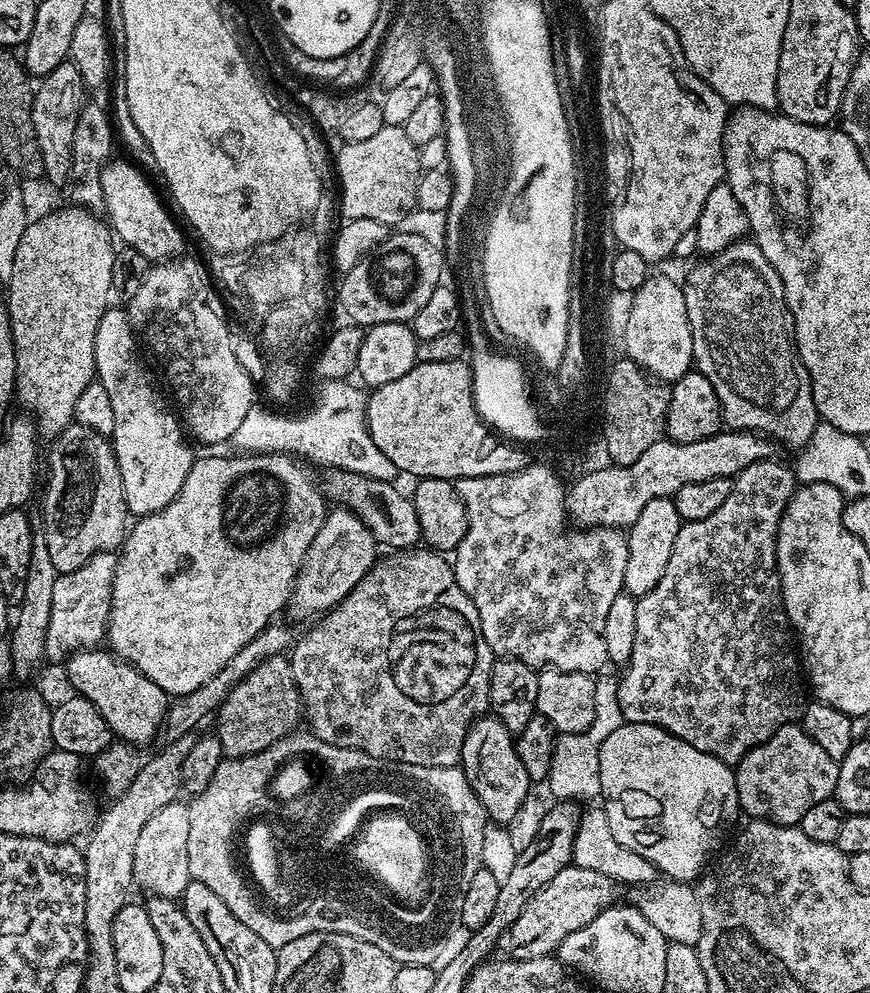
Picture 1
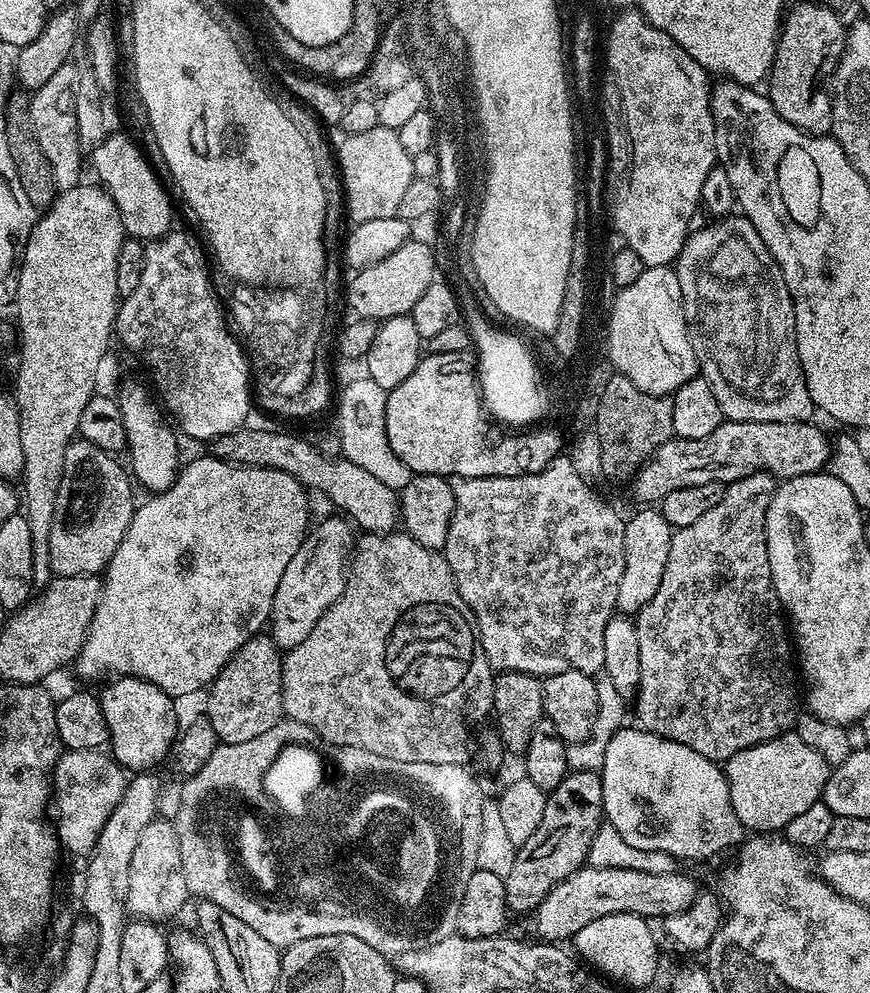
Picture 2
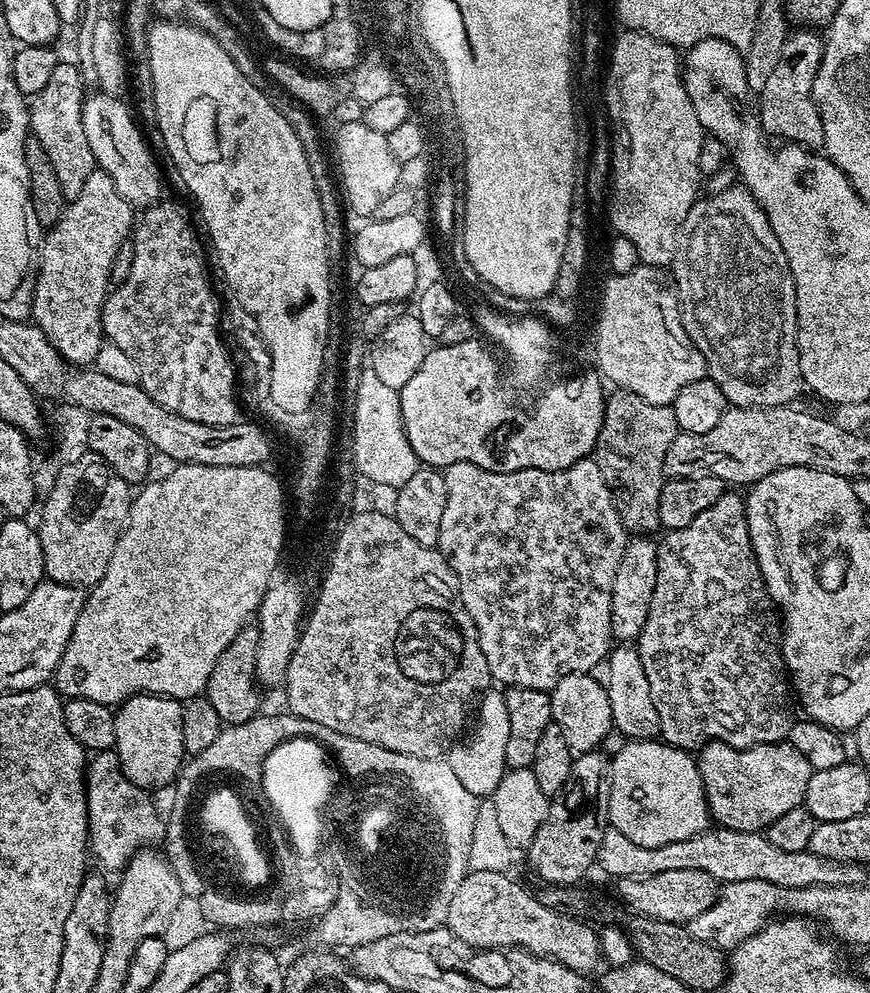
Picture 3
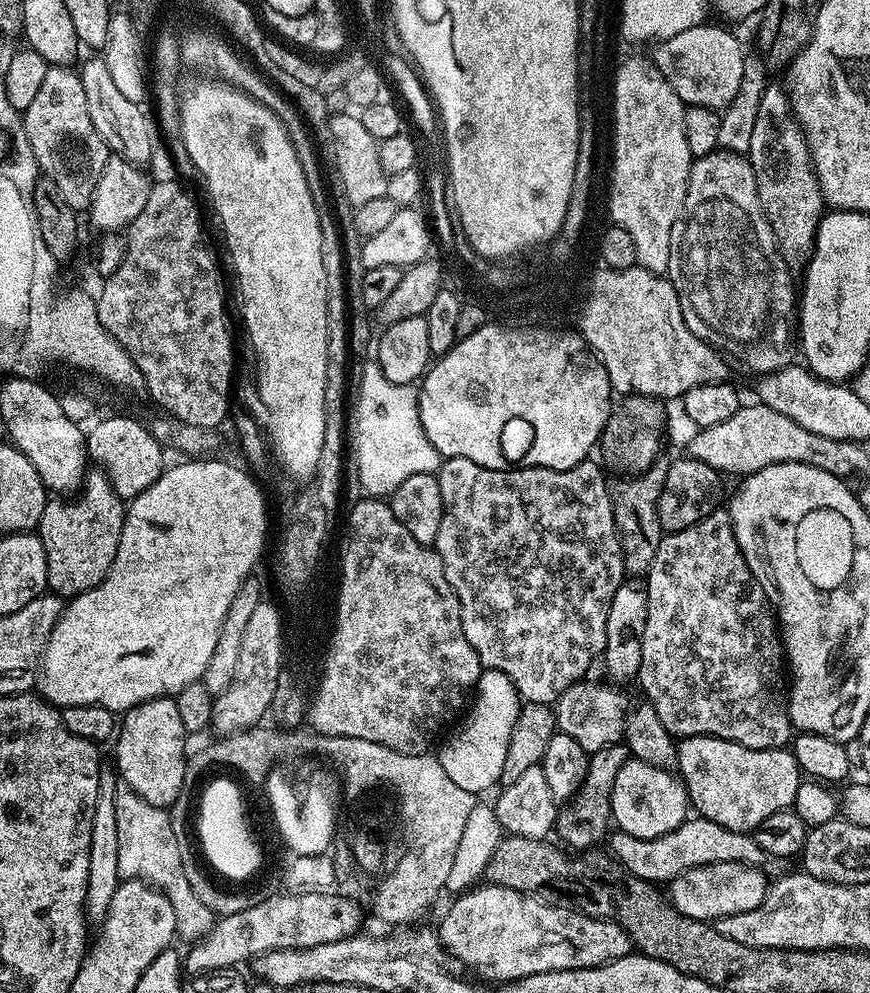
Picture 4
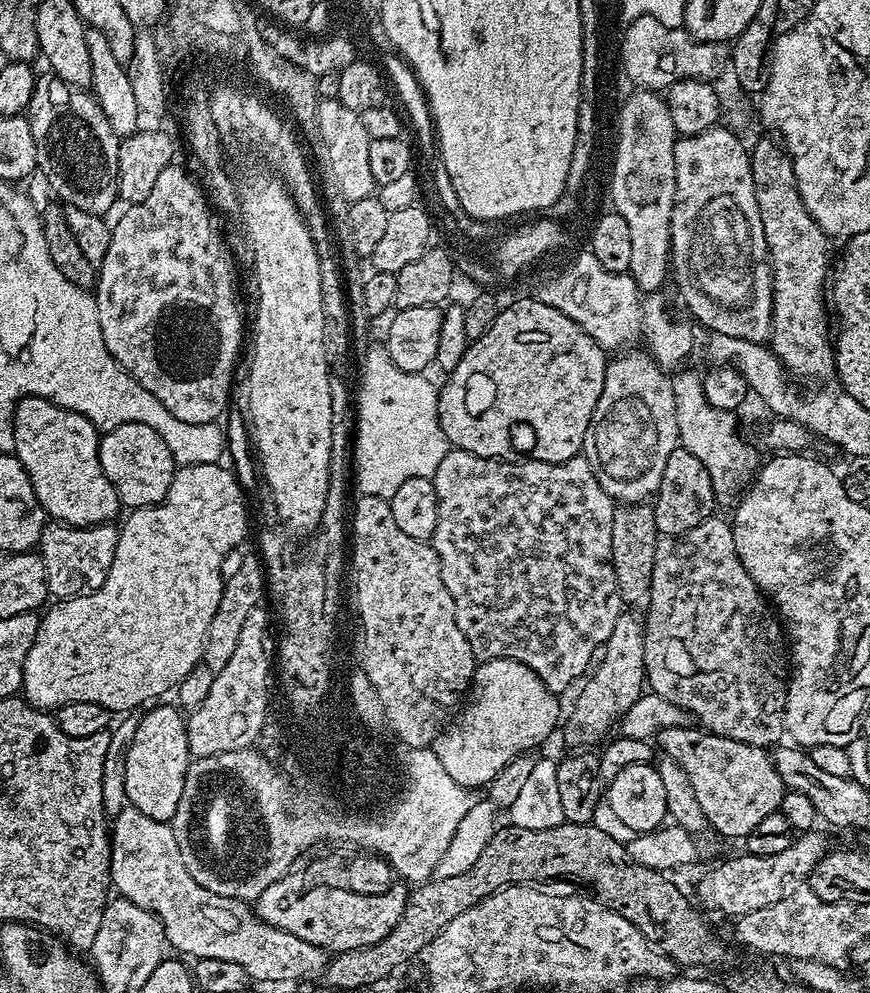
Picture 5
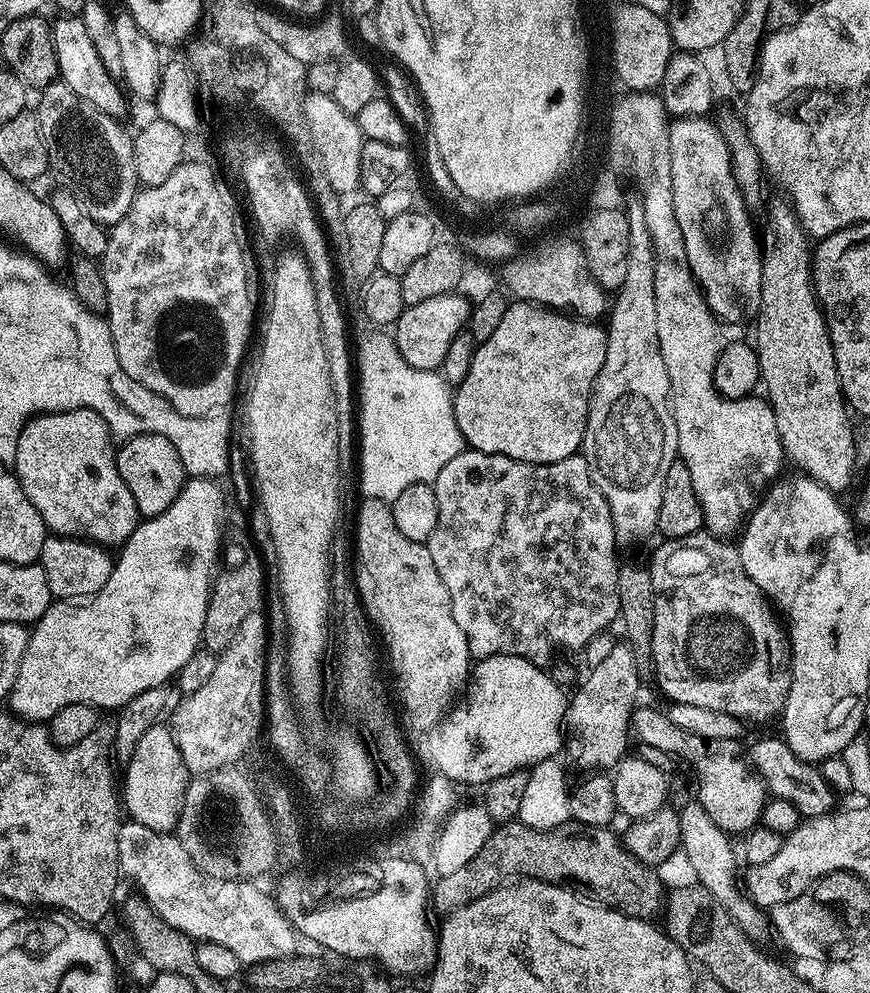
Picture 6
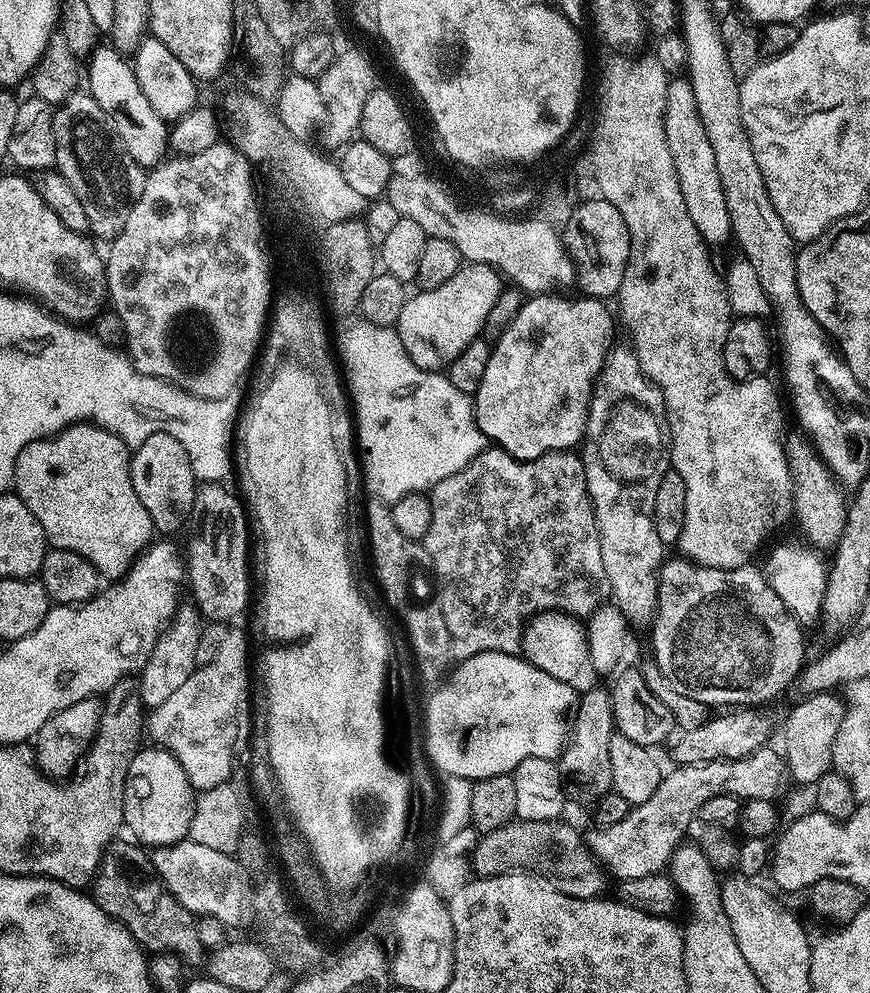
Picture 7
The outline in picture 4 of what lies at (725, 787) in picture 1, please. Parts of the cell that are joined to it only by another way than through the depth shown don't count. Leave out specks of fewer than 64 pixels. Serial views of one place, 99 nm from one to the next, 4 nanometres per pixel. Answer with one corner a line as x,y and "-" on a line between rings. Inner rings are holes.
629,758
618,770
613,784
611,819
619,831
634,834
634,838
658,838
670,834
689,816
688,791
679,775
635,758

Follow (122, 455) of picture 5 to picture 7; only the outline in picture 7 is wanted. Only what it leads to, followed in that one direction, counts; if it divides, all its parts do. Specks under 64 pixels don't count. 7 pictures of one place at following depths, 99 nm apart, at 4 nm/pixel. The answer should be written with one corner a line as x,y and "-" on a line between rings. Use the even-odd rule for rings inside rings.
150,434
150,438
131,453
130,459
134,494
138,494
142,506
146,506
153,529
160,534
178,531
184,519
187,521
191,517
198,491
198,481
186,450
182,450
182,442
178,442
178,438
170,438
170,434

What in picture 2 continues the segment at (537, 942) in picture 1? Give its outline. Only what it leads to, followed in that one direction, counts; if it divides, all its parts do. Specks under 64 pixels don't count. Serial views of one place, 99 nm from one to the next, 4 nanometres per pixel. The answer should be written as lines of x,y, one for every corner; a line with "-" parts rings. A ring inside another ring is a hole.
583,866
577,869
576,872
570,874
566,877
564,881
558,882
557,885
553,886
548,894
546,894
543,901
537,905
534,911
534,917
536,917
536,932
541,941
544,942
565,942
564,940
571,941
578,934
578,930
582,930
582,926
590,926
590,922
598,922
598,918
606,918
610,914
634,914
635,916
643,916
645,918
653,918
652,916
657,916
657,918
663,918
669,916
670,914
678,914
690,906
696,900
698,895
698,887
688,876
683,876
683,871
677,870
674,872
667,872
666,874
642,874
642,870
618,870
617,868
594,868
591,866

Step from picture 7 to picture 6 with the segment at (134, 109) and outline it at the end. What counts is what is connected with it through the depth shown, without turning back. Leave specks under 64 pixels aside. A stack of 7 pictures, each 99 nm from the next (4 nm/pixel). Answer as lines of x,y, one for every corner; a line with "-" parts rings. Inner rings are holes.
64,16
57,24
51,25
51,30
60,67
59,79
62,83
70,86
70,90
74,90
74,94
78,94
78,98
86,98
86,102
98,106
98,110
102,110
107,116
124,118
128,112
128,104
124,101
125,93
122,91
117,77
109,72
108,67
102,62
102,58
98,56
98,50
94,50
94,42
90,42
90,34
86,34
83,19

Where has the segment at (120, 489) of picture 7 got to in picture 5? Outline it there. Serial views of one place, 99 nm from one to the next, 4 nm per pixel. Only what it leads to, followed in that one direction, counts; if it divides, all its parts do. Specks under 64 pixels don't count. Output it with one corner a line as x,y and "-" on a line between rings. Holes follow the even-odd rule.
27,396
16,404
16,413
12,419
14,434
14,454
22,462
26,474
30,474
30,486
43,506
45,513
53,521
69,524
71,528
89,528
95,524
111,524
121,515
120,496
114,490
110,478
102,470
100,461
101,433
86,417
65,408
51,404
41,396

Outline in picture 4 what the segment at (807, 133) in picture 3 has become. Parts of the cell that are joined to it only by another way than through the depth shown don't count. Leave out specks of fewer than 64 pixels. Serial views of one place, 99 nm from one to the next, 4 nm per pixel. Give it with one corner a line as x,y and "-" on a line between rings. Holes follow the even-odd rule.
772,83
765,87
762,102
758,102
758,118
754,122
746,159
754,170
754,178
758,182
758,202
762,202
762,210
770,222
782,258
789,268
803,269
812,256
816,231
826,205
816,172
812,169
812,155
804,132
792,113
787,87
780,85
779,88

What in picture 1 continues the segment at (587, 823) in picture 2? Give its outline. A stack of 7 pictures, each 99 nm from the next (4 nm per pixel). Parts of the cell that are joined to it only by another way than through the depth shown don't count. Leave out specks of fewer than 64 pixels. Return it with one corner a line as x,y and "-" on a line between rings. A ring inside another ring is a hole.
562,800
553,803
543,816
539,831
532,844
518,853
508,880
501,882
497,901
494,902
494,913
478,929
473,929
465,945
458,951
468,960
468,968
472,971
489,959
495,952
499,940
507,933
509,926
517,921
518,915
525,909
525,904
546,882
554,878
559,870
569,866
573,861
572,852
576,832
582,815
577,803

